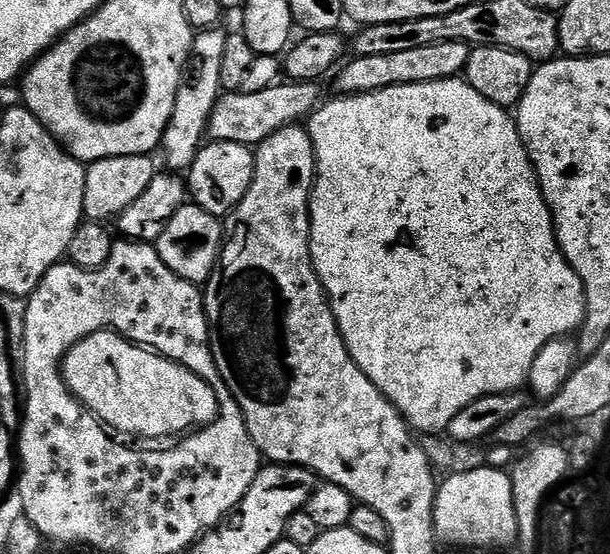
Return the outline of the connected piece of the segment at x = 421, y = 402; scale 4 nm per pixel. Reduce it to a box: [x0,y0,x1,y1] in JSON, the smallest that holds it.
[308,78,586,433]

